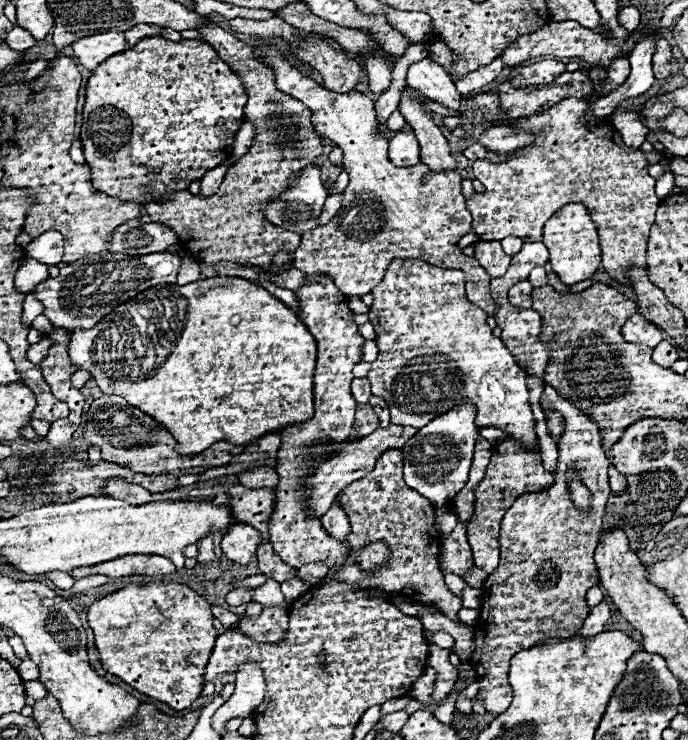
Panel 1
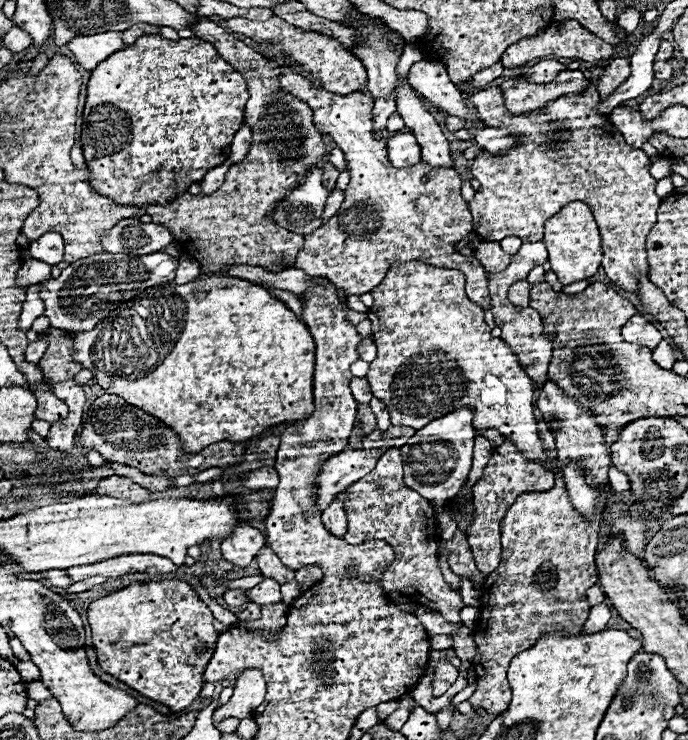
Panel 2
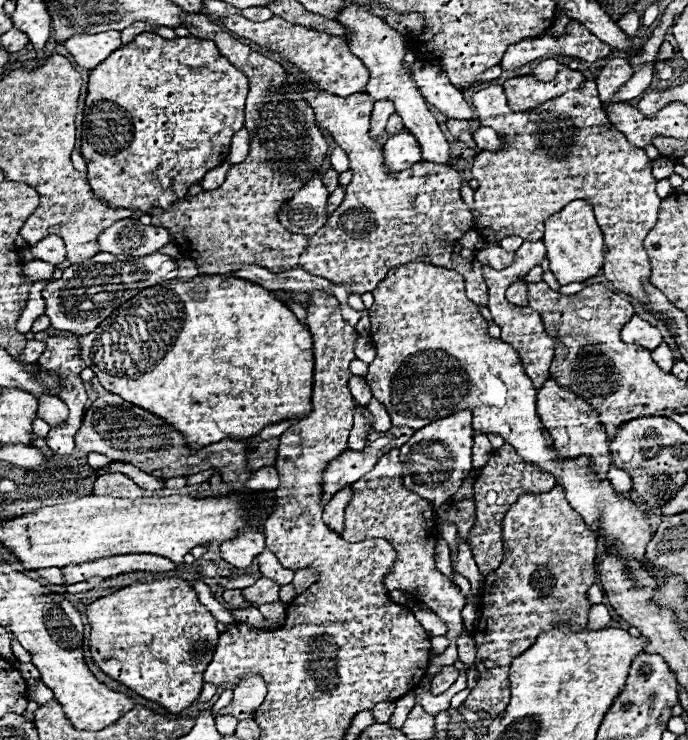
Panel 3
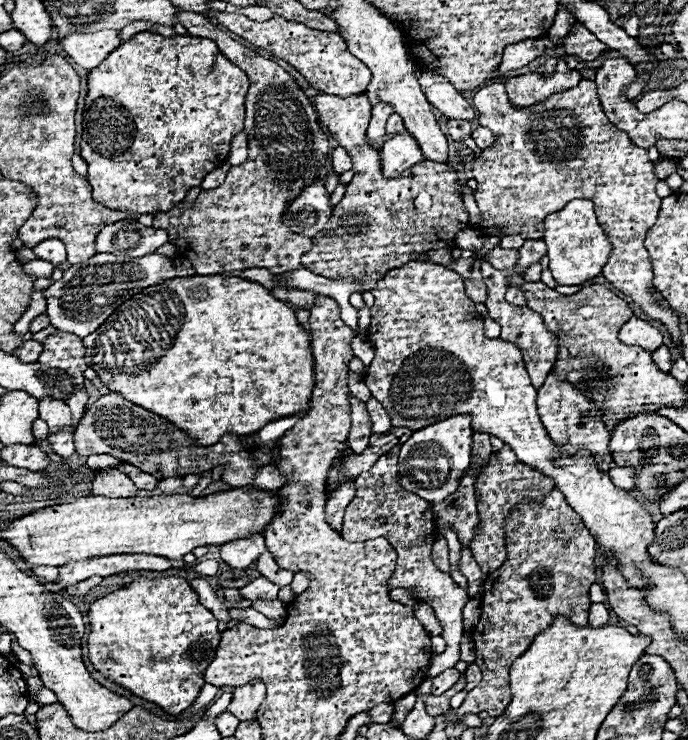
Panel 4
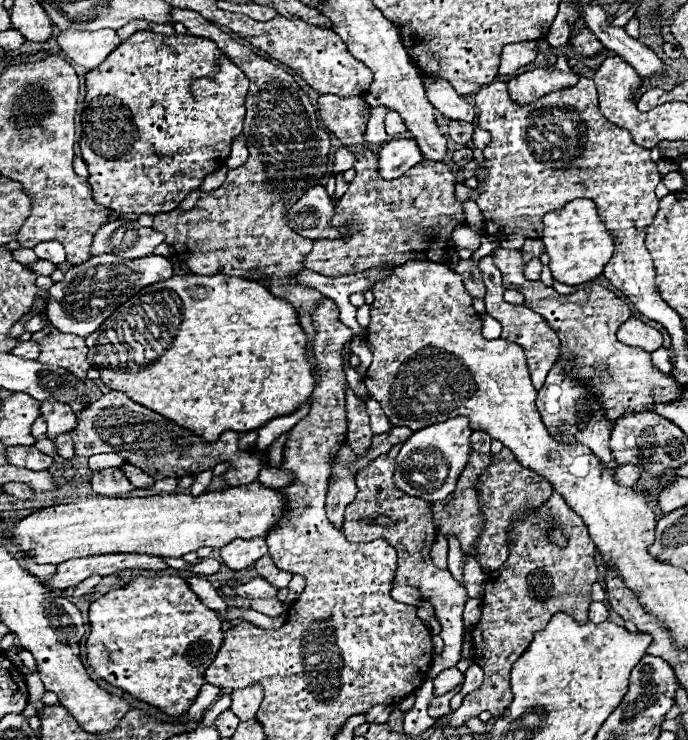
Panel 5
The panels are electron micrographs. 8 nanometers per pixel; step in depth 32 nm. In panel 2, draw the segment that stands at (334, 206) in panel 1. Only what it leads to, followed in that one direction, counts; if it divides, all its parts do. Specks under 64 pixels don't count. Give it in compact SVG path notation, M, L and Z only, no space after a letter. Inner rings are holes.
M334 190L334 192L328 196L326 208L324 208L324 212L322 212L322 222L328 222L328 220L338 212L338 208L340 208L340 204L342 204L342 198L344 198L342 190Z

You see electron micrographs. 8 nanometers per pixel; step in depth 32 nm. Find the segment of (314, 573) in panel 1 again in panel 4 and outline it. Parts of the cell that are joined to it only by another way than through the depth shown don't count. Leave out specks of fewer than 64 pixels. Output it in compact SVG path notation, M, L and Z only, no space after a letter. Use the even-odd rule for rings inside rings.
M296 572L294 574L294 580L292 580L292 592L294 592L294 596L292 596L292 600L300 594L300 592L304 592L306 588L308 588L308 584L310 584L310 580L308 580L310 576L306 574L306 572Z

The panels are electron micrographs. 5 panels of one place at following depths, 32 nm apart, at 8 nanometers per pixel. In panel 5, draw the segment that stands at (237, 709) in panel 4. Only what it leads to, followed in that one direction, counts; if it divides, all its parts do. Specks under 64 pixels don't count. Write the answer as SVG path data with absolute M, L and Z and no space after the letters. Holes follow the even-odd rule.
M260 684L238 688L232 692L232 704L228 710L232 710L240 720L254 720L262 698L264 698L264 688Z

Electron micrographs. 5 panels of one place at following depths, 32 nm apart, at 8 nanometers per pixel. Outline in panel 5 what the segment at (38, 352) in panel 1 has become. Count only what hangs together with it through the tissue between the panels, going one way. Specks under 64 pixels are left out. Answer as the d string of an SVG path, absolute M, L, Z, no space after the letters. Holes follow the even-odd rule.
M32 340L20 342L20 344L12 350L12 354L20 356L20 358L24 358L24 360L36 360L38 352L40 352L40 344L38 344L38 342L32 342Z

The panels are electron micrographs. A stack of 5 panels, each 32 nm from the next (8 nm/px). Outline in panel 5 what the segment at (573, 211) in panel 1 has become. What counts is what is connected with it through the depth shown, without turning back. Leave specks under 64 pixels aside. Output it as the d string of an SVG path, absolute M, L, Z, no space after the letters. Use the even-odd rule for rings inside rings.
M576 198L564 208L548 212L544 216L542 240L546 244L546 254L550 256L548 266L552 270L554 280L568 286L576 286L600 276L614 252L612 238L596 214L594 202L588 198Z

